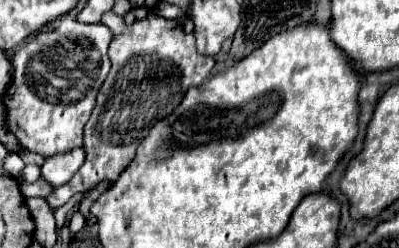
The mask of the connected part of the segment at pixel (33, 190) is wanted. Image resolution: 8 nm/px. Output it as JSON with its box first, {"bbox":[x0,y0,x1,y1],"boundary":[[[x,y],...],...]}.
{"bbox":[23,177,53,197],"boundary":[[[39,177],[35,183],[27,183],[27,187],[23,187],[23,193],[27,197],[49,197],[53,193],[53,185],[47,183],[43,177]]]}

